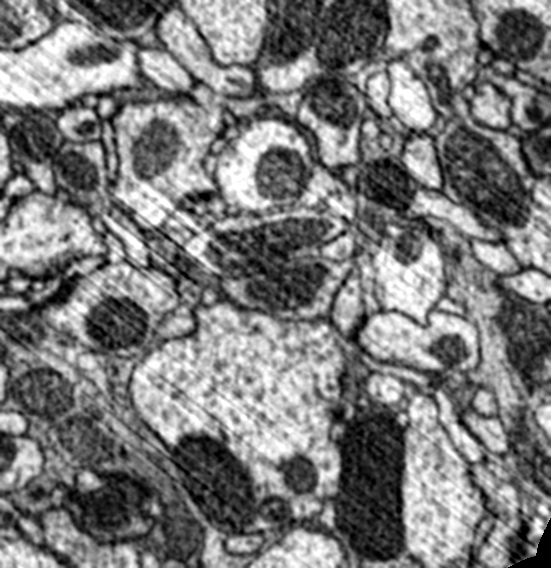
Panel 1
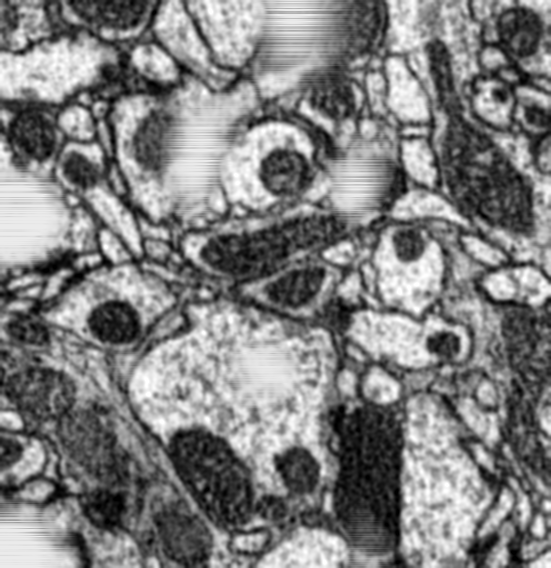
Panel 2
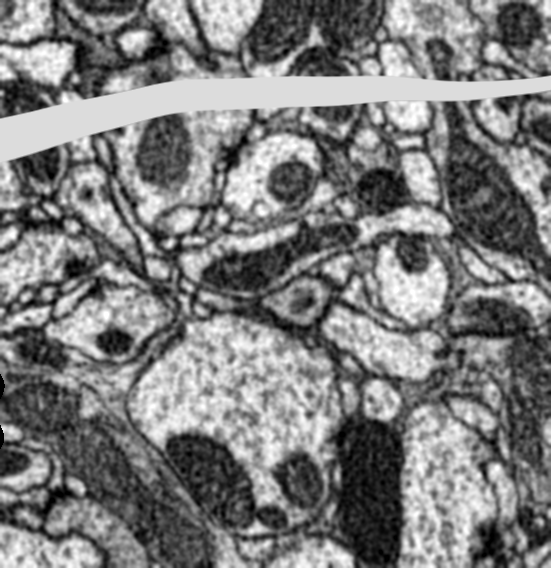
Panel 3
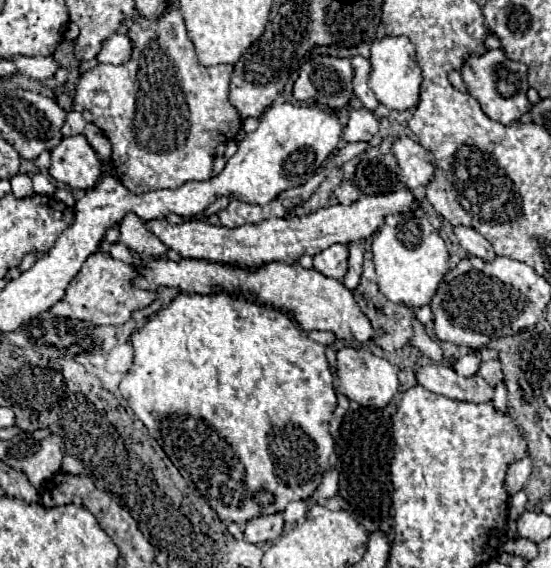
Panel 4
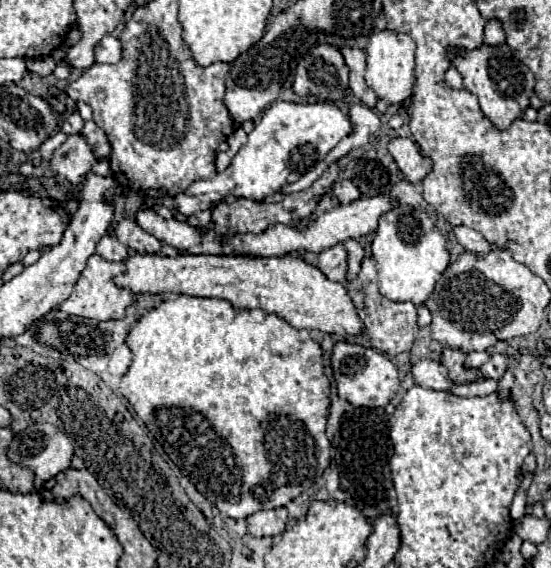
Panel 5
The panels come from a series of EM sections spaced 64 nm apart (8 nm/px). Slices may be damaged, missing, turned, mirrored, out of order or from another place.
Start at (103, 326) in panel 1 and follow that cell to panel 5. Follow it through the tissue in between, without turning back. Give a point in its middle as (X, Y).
(94, 297)

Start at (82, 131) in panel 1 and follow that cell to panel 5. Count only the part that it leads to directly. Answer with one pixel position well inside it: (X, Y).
(74, 125)

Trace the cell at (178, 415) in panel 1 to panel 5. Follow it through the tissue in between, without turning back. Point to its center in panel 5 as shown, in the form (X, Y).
(240, 400)

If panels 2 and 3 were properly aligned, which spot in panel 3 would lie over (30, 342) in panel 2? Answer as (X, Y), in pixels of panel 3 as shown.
(33, 361)

